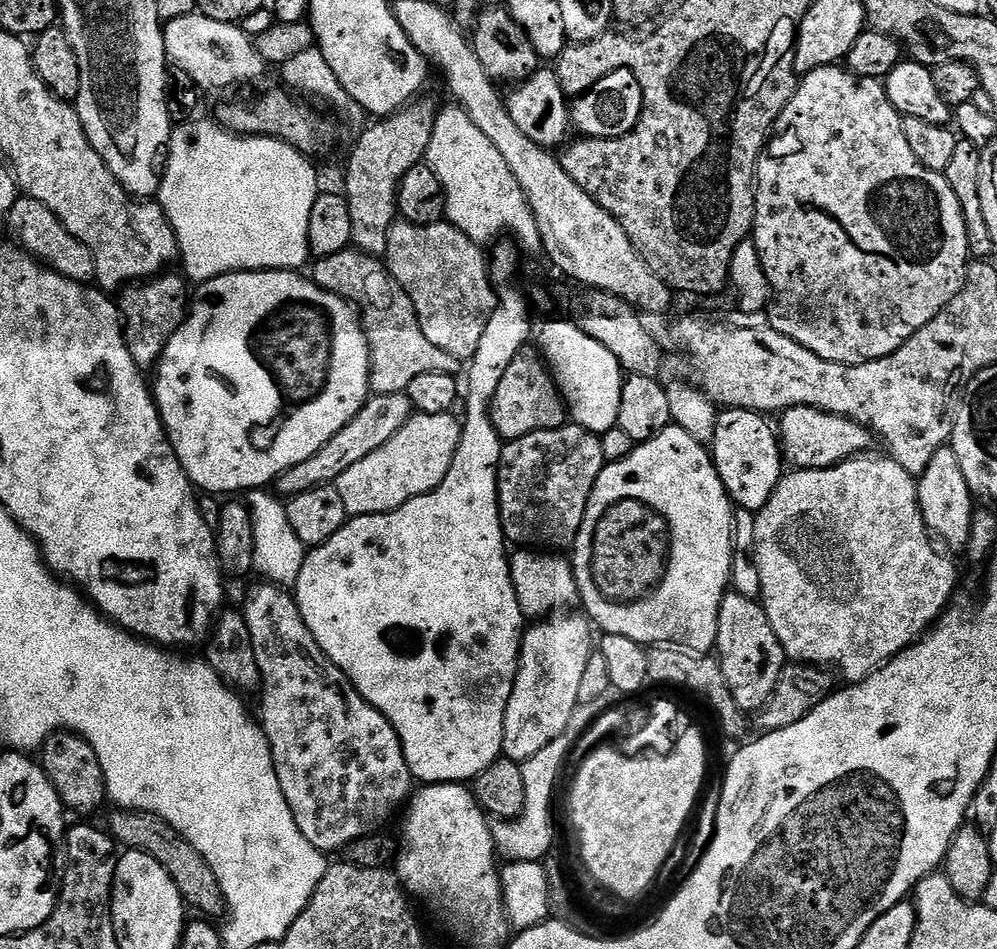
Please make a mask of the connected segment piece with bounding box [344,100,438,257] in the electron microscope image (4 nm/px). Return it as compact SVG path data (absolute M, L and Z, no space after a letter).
M426 100L420 101L415 101L395 114L375 121L376 124L370 127L367 125L360 132L363 133L355 144L346 166L344 197L350 212L351 243L361 251L376 257L385 255L387 250L389 230L398 216L397 196L400 183L410 168L425 159L428 144L432 138L438 108L437 105L434 106Z

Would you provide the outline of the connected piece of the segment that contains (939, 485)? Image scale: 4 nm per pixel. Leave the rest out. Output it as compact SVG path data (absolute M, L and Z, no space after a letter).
M949 445L939 448L932 456L930 464L919 475L917 498L921 514L931 533L934 533L951 549L967 547L972 516L976 506L972 504L974 495L970 491L964 474L962 474L958 458Z

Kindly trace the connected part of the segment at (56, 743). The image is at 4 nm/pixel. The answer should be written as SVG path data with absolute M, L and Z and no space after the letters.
M54 732L49 736L43 748L39 749L38 760L42 765L45 774L50 778L50 782L54 786L54 790L58 794L61 804L69 813L77 812L77 817L88 818L91 812L99 810L108 800L108 787L106 786L106 778L102 774L102 762L98 762L98 754L94 754L94 750L90 746L90 742L86 742L82 736L77 736L74 732Z

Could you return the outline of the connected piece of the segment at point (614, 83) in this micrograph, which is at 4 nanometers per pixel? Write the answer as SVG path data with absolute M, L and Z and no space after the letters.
M540 68L536 71L536 73L530 77L525 82L522 82L518 84L514 89L511 89L509 92L511 92L510 96L507 95L507 98L505 99L505 103L508 107L509 114L514 120L514 123L518 126L518 128L521 130L521 132L524 133L525 136L527 136L532 142L538 144L541 146L541 148L554 150L555 147L561 147L568 139L568 130L570 128L570 122L572 120L575 128L579 131L578 134L582 135L586 138L597 138L597 139L622 139L623 136L628 135L631 133L631 131L634 129L634 127L637 125L637 122L641 116L641 112L643 110L643 94L642 94L642 86L640 86L640 82L638 79L636 79L636 76L634 76L634 72L628 70L628 69L618 69L610 74L608 76L602 78L602 80L598 81L597 84L590 88L588 91L580 94L574 101L576 101L572 106L572 116L570 114L570 110L568 108L567 102L564 100L566 98L566 92L561 88L561 84L559 82L559 78L555 74L555 71L553 69L548 68L548 70L545 70L545 68Z

